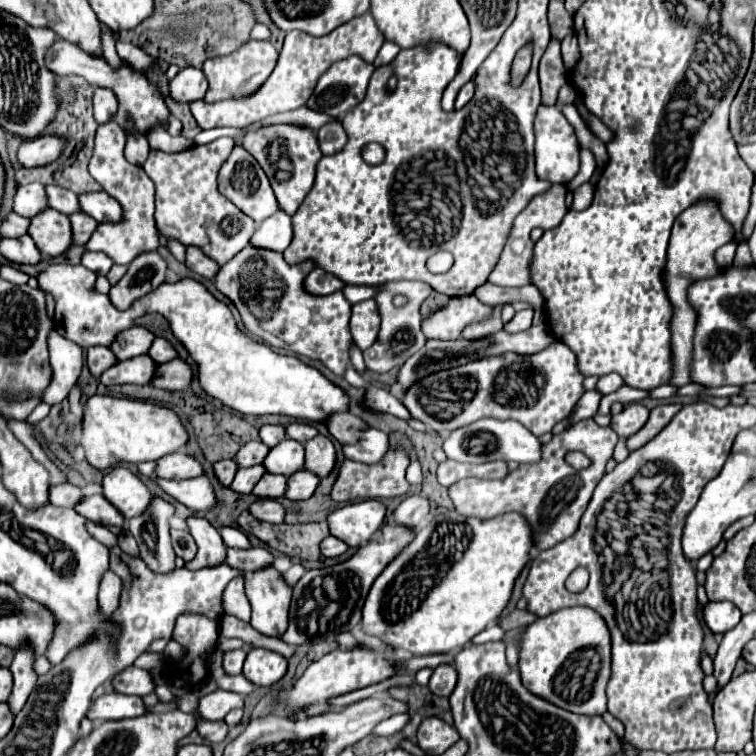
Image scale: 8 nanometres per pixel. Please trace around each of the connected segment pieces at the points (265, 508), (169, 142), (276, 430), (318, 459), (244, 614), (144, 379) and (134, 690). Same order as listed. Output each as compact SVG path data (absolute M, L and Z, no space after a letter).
M258 499L248 507L248 511L258 521L266 521L266 523L282 523L284 521L284 507L274 499Z
M160 123L150 127L146 137L148 137L148 143L150 143L152 149L160 149L160 151L166 151L166 153L178 153L178 151L184 151L184 149L192 147L190 139L186 139L182 135L178 135L178 137L168 135L166 127L160 125Z
M264 425L264 427L260 429L260 439L262 439L264 445L274 447L274 445L278 445L280 441L286 439L286 429L284 429L282 425Z
M316 435L304 445L304 469L312 471L318 477L326 477L336 463L336 451L328 437Z
M236 577L228 583L228 587L222 593L222 609L224 615L234 615L240 621L250 621L250 603L244 593L244 579Z
M138 355L126 361L118 361L116 365L108 367L100 381L108 385L122 385L122 383L134 383L134 385L146 385L150 383L150 377L154 377L154 361L150 361L148 355Z
M130 665L124 671L120 671L116 677L112 677L112 687L116 693L144 697L154 691L154 681L148 671Z

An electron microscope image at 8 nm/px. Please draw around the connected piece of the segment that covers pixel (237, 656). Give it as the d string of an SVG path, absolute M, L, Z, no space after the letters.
M244 649L226 651L226 653L224 653L224 657L222 657L224 671L226 671L228 675L238 675L238 673L242 673L244 659L246 659L246 651L244 651Z

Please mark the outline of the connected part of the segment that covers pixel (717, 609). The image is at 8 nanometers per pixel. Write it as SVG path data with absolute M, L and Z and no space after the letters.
M710 601L702 609L702 617L712 633L726 633L738 625L742 613L730 601Z

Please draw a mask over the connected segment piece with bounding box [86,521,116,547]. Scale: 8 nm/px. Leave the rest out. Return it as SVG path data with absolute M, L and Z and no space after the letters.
M86 523L86 529L88 529L88 533L96 539L96 541L100 541L100 543L104 543L106 547L112 547L112 545L116 545L116 535L110 531L110 529L106 529L106 527L102 527L102 525L96 525L96 523Z

